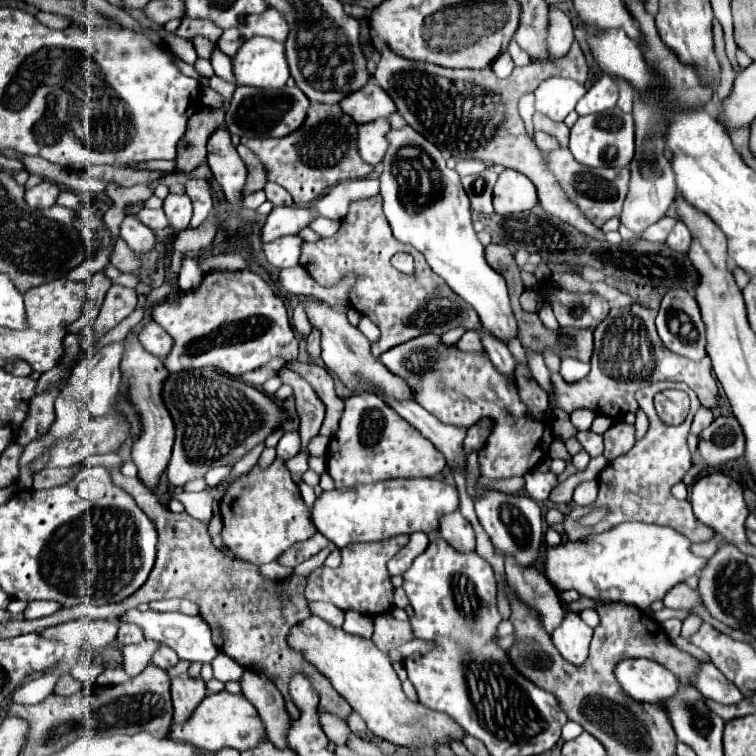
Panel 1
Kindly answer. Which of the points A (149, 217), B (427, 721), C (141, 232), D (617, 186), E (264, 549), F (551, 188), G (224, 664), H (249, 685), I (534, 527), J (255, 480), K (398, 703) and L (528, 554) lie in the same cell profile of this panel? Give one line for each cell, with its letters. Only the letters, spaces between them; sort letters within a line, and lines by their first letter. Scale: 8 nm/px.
A
B K
C
D
E J
F
G
H
I L

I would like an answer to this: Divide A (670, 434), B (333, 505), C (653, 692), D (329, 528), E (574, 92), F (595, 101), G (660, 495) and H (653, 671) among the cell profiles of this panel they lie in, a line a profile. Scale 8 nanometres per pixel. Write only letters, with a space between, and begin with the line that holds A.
A G
B D
C H
E
F

